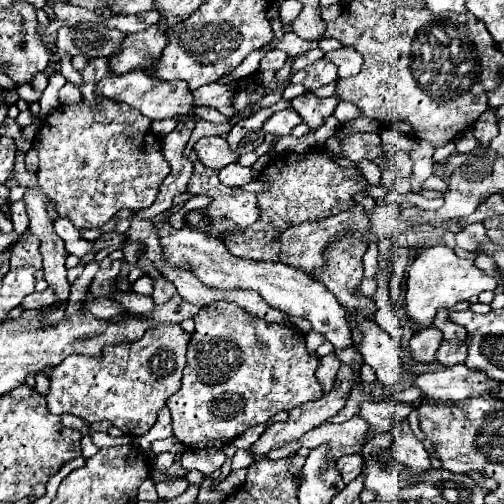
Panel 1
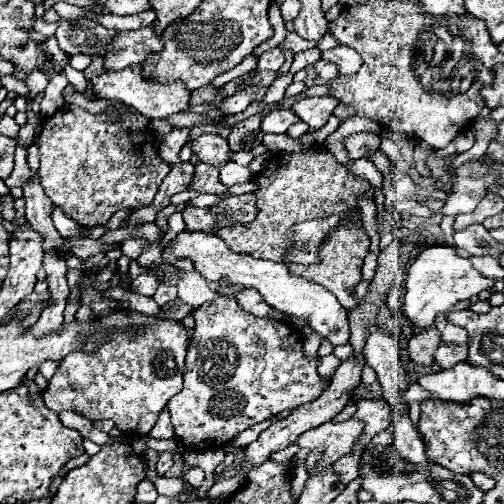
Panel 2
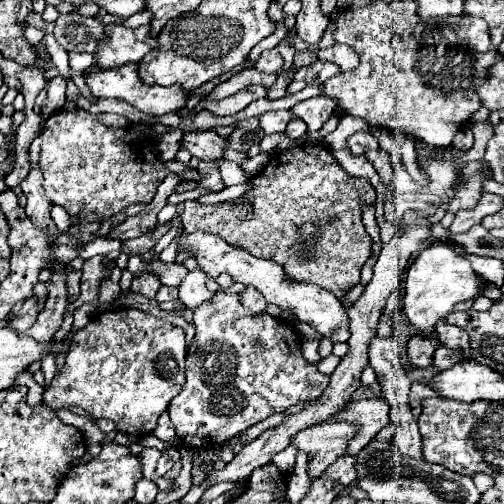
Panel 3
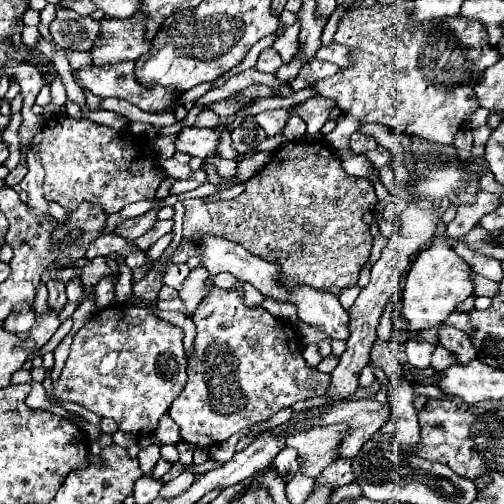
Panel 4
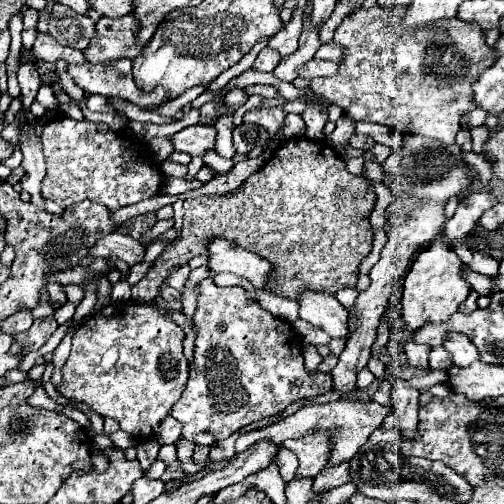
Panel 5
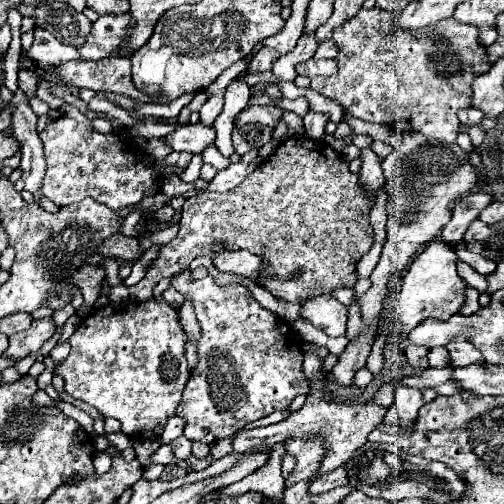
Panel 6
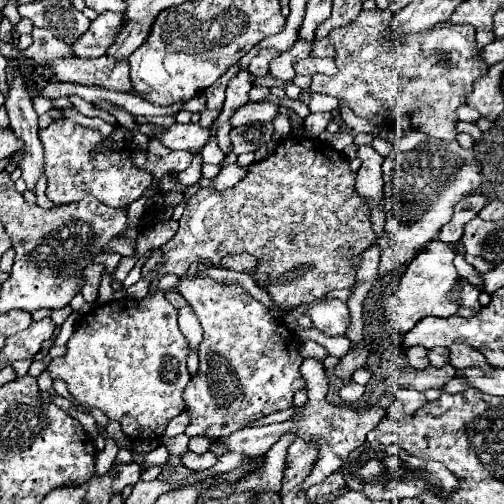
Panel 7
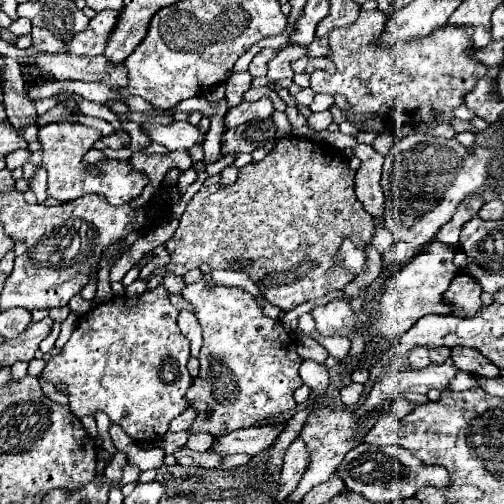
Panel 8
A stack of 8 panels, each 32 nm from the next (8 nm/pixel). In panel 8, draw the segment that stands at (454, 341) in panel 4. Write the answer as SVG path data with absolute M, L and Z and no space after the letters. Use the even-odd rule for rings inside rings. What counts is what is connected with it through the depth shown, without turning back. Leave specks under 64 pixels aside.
M454 346L452 360L460 370L476 372L476 376L500 376L502 372L502 368L496 368L496 364L492 364L486 356L466 346Z

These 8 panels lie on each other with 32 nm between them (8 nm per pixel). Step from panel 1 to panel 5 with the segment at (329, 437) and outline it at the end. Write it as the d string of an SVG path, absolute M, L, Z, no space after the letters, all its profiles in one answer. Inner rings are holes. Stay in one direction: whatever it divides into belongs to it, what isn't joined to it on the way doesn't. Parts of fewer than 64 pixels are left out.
M312 432L306 434L306 444L304 440L290 440L290 450L296 452L300 462L296 478L314 478L330 456L330 438L326 432Z

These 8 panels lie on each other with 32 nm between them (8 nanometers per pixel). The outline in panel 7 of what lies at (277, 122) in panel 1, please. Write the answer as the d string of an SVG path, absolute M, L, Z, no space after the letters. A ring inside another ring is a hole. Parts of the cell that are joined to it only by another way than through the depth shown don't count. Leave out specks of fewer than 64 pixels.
M260 100L260 102L246 102L244 106L240 106L232 118L230 118L230 124L232 126L242 126L242 124L248 124L248 122L270 122L276 114L276 106L272 102L266 102L266 100Z

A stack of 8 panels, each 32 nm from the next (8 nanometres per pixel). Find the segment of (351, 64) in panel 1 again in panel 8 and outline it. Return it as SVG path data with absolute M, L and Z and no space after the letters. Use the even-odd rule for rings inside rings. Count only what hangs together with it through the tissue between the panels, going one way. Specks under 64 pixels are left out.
M314 38L312 44L308 44L308 56L328 56L328 38Z

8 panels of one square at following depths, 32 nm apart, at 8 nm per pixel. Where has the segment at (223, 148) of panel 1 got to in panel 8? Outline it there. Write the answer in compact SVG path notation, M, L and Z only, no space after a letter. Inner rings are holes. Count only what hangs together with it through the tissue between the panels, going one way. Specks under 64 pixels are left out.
M146 122L142 124L142 132L152 142L162 144L168 150L186 150L204 140L204 134L198 130L198 126L192 126L188 122L172 122L166 126L156 122Z

